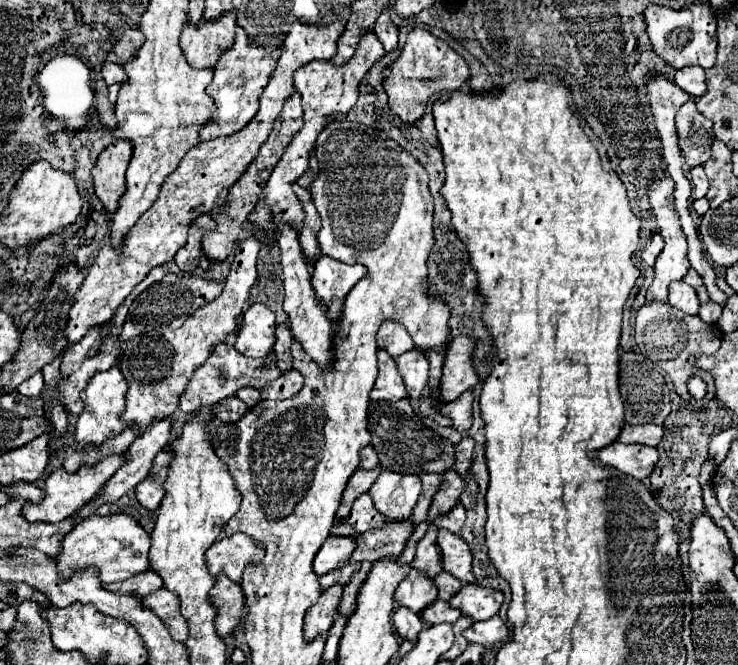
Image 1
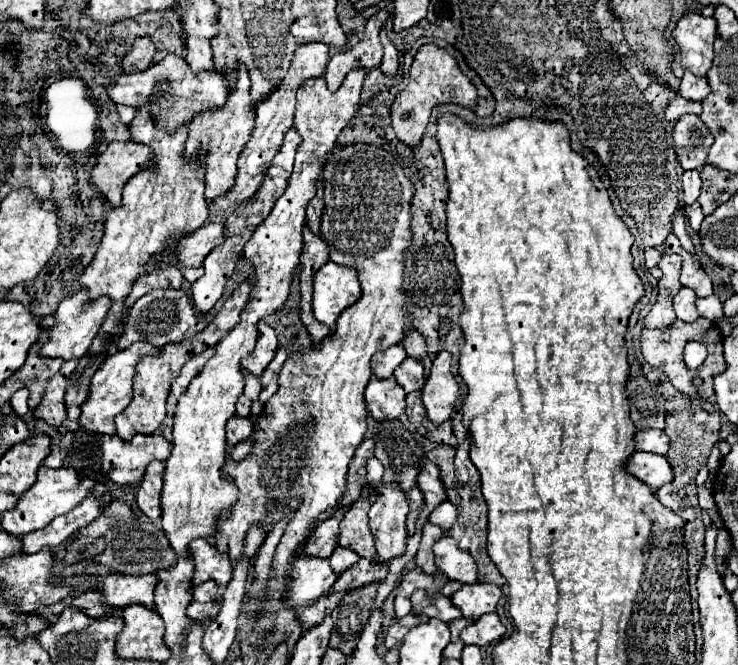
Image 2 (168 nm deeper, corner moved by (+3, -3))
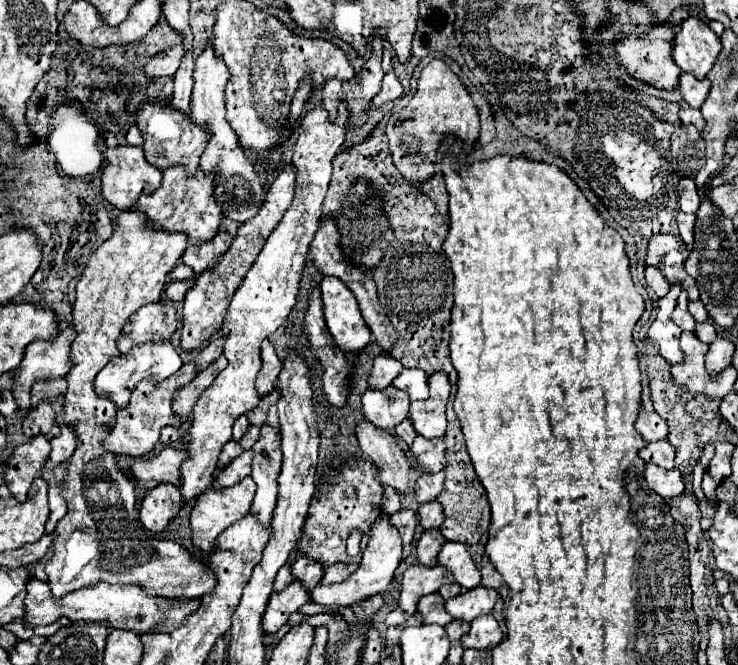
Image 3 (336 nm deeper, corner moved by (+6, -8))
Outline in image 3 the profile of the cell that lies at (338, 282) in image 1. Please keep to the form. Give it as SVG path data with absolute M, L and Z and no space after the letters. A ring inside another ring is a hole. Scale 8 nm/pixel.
M324 277L320 291L326 327L334 337L334 343L346 353L362 351L370 343L372 333L360 315L352 291L338 277Z

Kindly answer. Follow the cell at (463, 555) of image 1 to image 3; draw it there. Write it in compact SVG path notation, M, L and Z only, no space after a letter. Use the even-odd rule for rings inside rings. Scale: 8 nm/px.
M444 543L442 551L438 553L438 563L450 569L456 577L456 583L464 589L472 589L480 585L480 571L476 569L474 561L470 559L466 545L462 543Z

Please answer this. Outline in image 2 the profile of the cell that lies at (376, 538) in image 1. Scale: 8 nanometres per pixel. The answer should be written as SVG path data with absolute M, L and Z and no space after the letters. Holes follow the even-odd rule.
M361 558L355 566L351 566L337 578L329 592L351 592L363 588L365 584L371 584L373 580L385 580L385 576L387 576L385 564L377 566L371 558Z

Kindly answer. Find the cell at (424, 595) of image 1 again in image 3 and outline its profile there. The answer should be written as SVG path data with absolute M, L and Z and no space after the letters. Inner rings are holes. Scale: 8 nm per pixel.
M422 565L406 569L404 577L402 577L398 607L388 613L388 617L384 621L386 627L404 625L416 613L418 597L436 593L442 585L448 585L452 581L454 581L454 575L442 565L436 565L434 569L426 569Z

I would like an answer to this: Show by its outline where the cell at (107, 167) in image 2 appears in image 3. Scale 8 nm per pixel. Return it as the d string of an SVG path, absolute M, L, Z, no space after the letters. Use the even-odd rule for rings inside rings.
M118 145L114 149L106 149L104 153L104 167L102 167L102 195L108 203L112 203L118 209L132 209L134 203L142 195L150 195L160 187L162 173L150 165L144 159L142 147L130 147L130 145Z

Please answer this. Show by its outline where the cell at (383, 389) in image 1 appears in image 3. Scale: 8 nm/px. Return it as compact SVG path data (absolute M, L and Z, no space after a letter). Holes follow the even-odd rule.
M386 387L382 391L368 389L362 395L364 417L380 429L394 429L408 417L410 399L396 387Z

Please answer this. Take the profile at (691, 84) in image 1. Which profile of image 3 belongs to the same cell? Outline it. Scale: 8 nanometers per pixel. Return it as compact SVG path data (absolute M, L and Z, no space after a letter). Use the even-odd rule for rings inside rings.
M682 73L680 75L680 91L682 91L682 99L690 105L690 107L702 107L702 103L708 97L710 91L710 81L702 79L698 81L692 73Z

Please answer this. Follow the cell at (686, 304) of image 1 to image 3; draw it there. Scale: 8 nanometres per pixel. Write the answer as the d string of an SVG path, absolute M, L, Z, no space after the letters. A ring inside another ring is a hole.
M684 289L678 297L678 305L672 313L672 321L684 331L694 331L694 327L696 327L696 321L694 321L694 317L690 317L690 311L688 311L688 295Z

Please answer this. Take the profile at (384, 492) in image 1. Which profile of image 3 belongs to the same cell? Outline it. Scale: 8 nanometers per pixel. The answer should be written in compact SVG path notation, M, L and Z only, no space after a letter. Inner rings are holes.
M380 513L378 519L370 527L370 541L368 541L368 547L362 555L362 561L360 561L356 573L352 573L350 579L346 579L344 583L338 583L338 585L316 585L312 589L312 601L328 605L328 607L354 605L360 599L366 599L376 593L384 593L386 587L390 585L400 561L402 561L402 537L400 537L398 529L390 523L390 517L386 513Z

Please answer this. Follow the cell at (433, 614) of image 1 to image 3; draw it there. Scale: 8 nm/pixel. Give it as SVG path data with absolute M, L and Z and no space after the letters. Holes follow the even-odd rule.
M440 593L420 597L418 613L422 615L424 623L434 623L434 625L442 625L444 627L444 625L448 625L452 621L450 613L446 613L446 609L444 609L444 599L442 599Z

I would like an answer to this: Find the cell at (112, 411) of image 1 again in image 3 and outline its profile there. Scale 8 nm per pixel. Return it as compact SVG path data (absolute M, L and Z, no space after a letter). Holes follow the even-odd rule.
M166 341L166 343L158 343L158 345L142 345L140 349L132 349L132 355L122 355L122 357L114 357L110 359L110 363L98 373L96 381L94 381L94 387L96 387L96 393L100 397L106 397L110 399L118 409L120 407L126 407L126 403L130 401L130 393L132 389L136 387L138 381L142 381L144 377L170 377L172 373L176 373L180 369L180 355L174 351L172 343Z

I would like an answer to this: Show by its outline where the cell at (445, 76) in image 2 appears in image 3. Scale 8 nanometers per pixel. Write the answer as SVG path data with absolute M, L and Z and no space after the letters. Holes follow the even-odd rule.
M432 59L422 69L414 97L404 109L390 115L388 125L386 125L390 151L394 153L392 155L394 165L412 183L424 181L434 175L436 149L444 133L454 133L466 145L472 145L478 139L478 131L480 131L478 109L470 93L466 91L464 83L458 79L454 71L450 71L450 67L442 59Z

